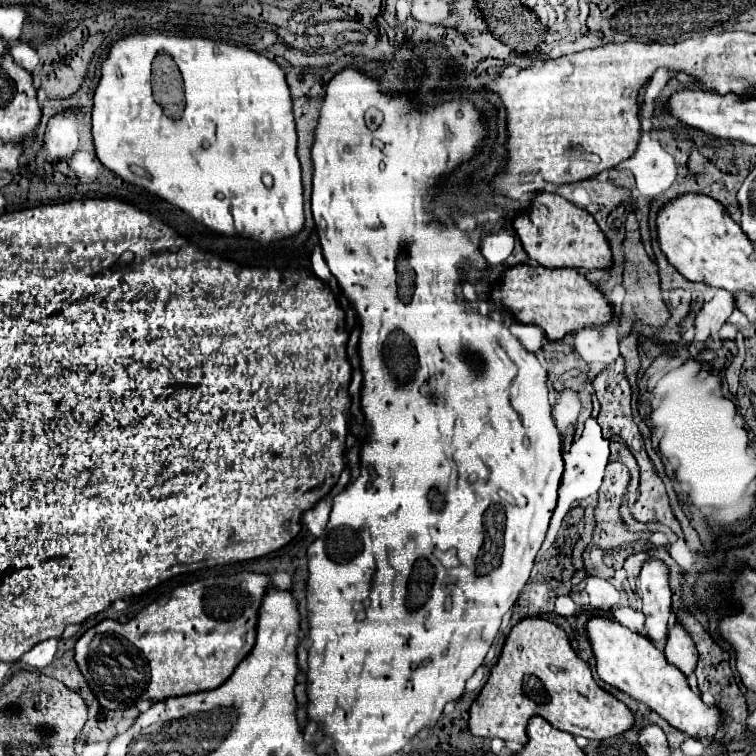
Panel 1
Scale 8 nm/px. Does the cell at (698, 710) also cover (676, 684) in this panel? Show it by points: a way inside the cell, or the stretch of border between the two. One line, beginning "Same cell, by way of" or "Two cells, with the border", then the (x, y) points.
Same cell, by way of (684, 699)

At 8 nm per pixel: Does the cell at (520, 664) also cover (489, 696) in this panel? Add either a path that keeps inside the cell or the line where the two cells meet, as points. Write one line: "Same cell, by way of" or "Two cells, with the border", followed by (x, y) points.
Same cell, by way of (504, 678)

